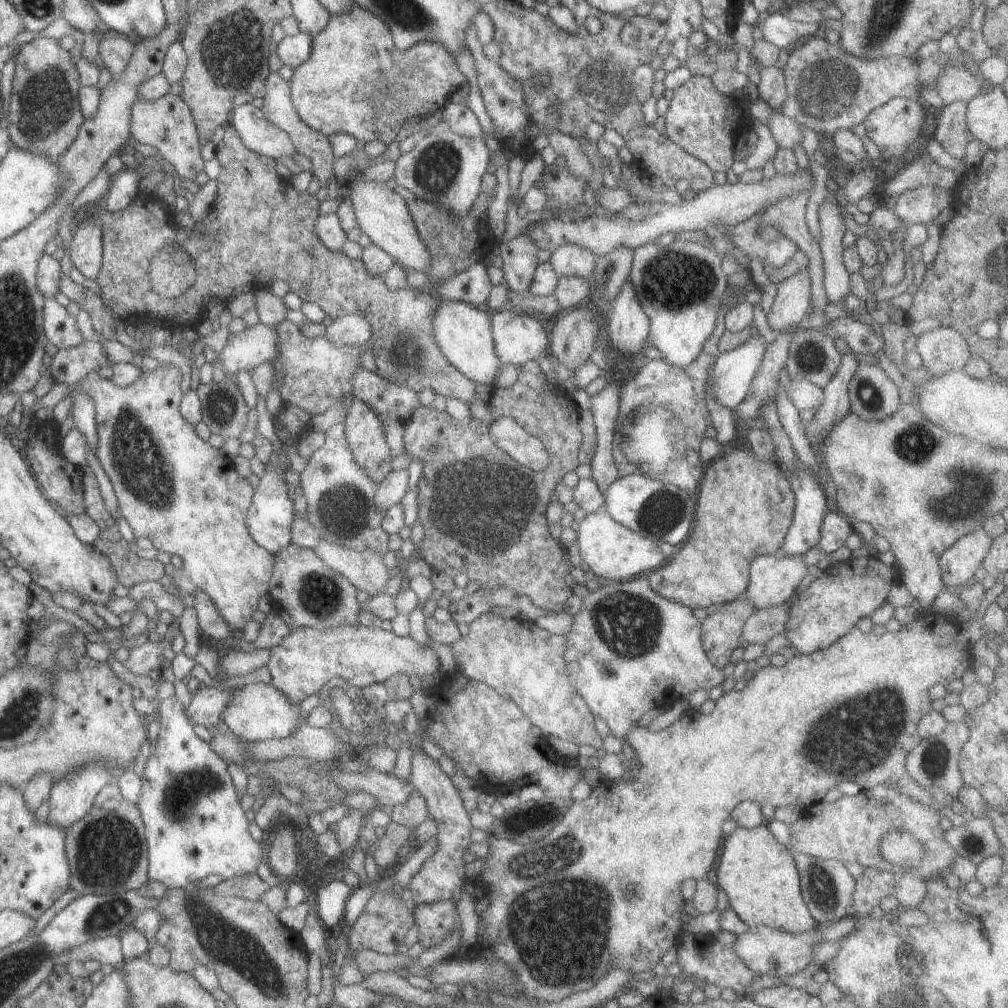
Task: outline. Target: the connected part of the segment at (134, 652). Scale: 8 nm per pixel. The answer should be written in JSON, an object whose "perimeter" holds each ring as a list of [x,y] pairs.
{"perimeter":[[[177,622],[170,624],[167,630],[165,630],[165,634],[158,641],[147,640],[140,645],[130,647],[127,659],[120,663],[127,668],[128,672],[134,675],[147,675],[149,670],[161,668],[159,656],[163,656],[163,648],[167,643],[166,640],[173,640],[179,632]]]}

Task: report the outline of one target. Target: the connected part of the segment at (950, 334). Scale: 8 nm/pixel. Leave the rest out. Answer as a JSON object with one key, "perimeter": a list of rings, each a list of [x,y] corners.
{"perimeter":[[[943,325],[916,336],[914,351],[922,360],[921,367],[931,376],[947,370],[961,370],[970,357],[970,343],[951,327]]]}

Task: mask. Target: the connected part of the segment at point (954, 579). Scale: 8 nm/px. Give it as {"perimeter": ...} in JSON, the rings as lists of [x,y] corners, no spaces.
{"perimeter":[[[980,525],[939,554],[938,566],[945,588],[966,586],[989,550],[992,538]]]}

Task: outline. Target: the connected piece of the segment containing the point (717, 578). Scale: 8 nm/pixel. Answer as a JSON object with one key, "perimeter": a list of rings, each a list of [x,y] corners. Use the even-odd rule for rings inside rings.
{"perimeter":[[[725,448],[721,455],[715,460],[712,460],[708,465],[704,467],[703,474],[699,479],[697,488],[694,493],[694,517],[691,525],[691,530],[687,534],[687,538],[677,546],[675,551],[666,559],[663,566],[655,568],[655,570],[649,570],[646,572],[646,580],[648,581],[651,590],[654,590],[661,598],[665,600],[671,600],[681,604],[681,606],[687,606],[687,608],[707,608],[707,606],[717,606],[725,602],[729,602],[737,597],[745,590],[747,583],[749,582],[748,568],[750,562],[759,555],[780,553],[781,545],[783,544],[783,537],[791,524],[791,517],[793,516],[793,492],[791,492],[790,484],[788,483],[786,470],[774,463],[761,462],[758,458],[755,458],[751,452],[728,449]]]}

